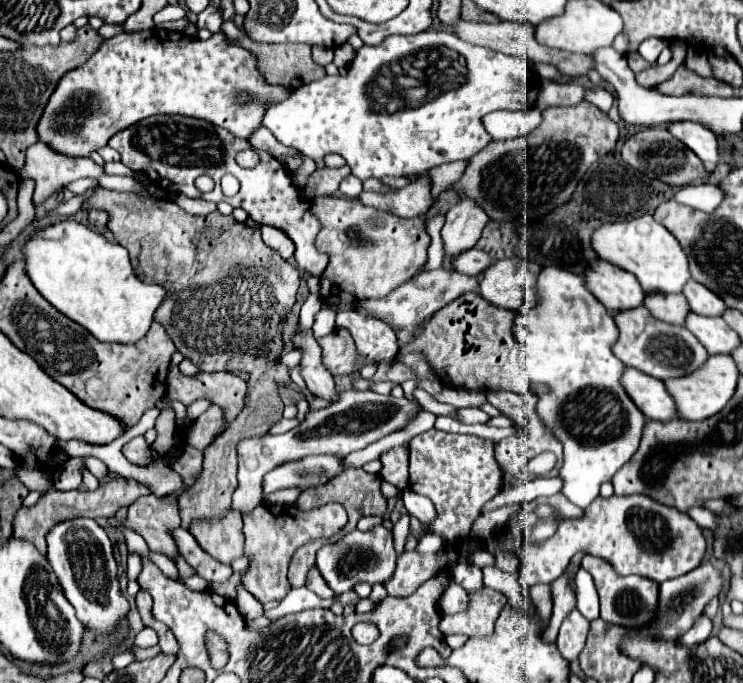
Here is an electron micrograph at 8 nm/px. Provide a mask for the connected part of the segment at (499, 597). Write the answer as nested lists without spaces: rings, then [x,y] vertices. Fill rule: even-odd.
[[[483,586],[477,592],[469,594],[469,604],[465,612],[457,612],[441,618],[441,632],[449,634],[467,634],[467,636],[487,636],[493,632],[499,612],[507,606],[507,596]]]

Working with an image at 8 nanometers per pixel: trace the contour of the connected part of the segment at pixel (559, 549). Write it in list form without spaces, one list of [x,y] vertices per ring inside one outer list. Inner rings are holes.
[[[613,494],[611,498],[597,496],[581,518],[561,520],[551,538],[539,544],[527,542],[519,550],[519,582],[523,580],[525,588],[535,584],[551,584],[565,572],[571,558],[581,550],[611,562],[623,576],[637,574],[661,584],[697,568],[703,560],[707,544],[701,528],[677,508],[659,504],[643,494]]]

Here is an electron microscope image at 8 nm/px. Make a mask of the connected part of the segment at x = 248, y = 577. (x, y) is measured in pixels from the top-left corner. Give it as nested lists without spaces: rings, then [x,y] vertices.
[[[259,504],[249,514],[243,516],[243,534],[245,534],[245,556],[249,558],[249,568],[241,576],[241,582],[247,592],[251,592],[261,604],[271,600],[283,600],[291,590],[287,580],[287,566],[297,548],[319,536],[335,536],[347,522],[347,514],[341,504],[327,504],[301,512],[295,504]]]

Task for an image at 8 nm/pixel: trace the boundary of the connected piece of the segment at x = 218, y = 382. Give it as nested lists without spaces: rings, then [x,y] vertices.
[[[175,364],[169,366],[167,374],[167,396],[183,404],[191,404],[199,398],[209,400],[219,406],[225,416],[225,428],[241,412],[241,404],[247,392],[247,382],[231,372],[197,372],[195,376],[185,376]]]

